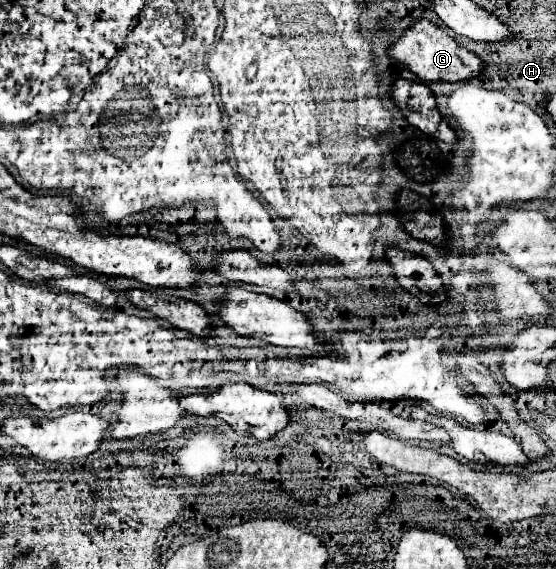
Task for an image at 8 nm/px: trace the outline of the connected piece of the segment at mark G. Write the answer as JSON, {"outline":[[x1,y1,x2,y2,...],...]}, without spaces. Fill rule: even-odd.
{"outline":[[426,19,416,21,408,31,404,31,404,37,400,37,390,47,390,55,396,61,406,63,410,67,410,71,414,71,424,83,432,83,432,81,448,81,448,83,468,81,468,79,480,77,482,71,484,71,484,61,482,59,478,59,474,53,460,47,444,29,436,27,434,23,430,23]]}

